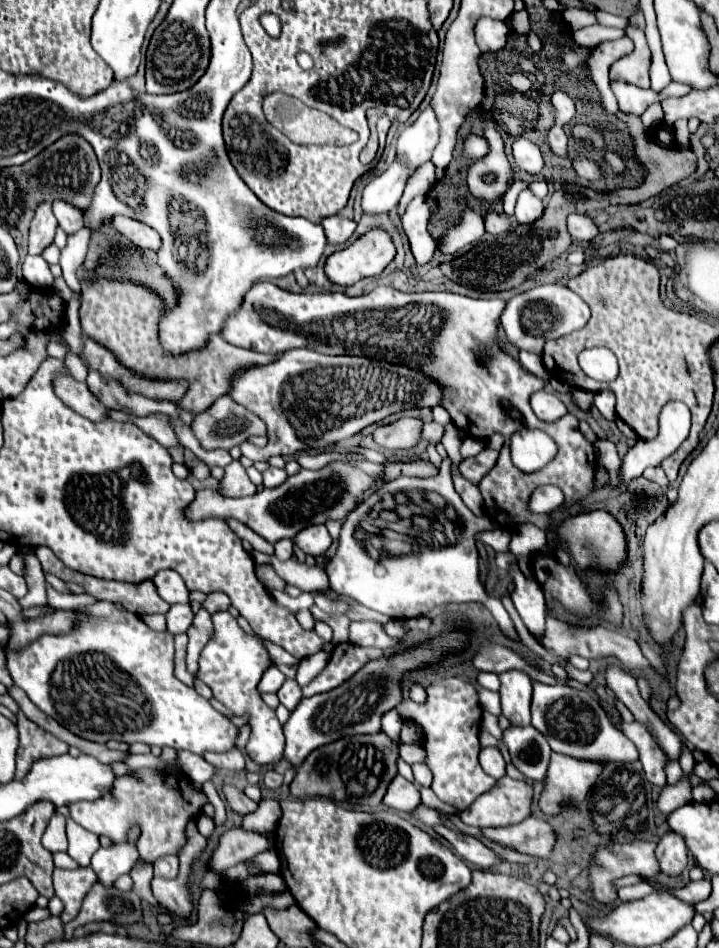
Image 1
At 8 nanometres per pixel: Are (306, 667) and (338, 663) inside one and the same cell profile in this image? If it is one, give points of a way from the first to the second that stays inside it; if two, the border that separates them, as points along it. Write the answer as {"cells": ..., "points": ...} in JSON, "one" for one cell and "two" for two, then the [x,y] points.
{"cells":"two","points":[[301,687],[305,687],[307,684],[310,684],[312,682],[312,679],[315,679],[324,670],[324,667],[328,664],[330,653]]}

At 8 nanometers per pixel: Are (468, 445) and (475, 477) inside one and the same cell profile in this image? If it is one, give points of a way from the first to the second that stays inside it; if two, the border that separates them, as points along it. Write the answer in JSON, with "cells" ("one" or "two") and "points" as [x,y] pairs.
{"cells":"two","points":[[464,459],[475,457],[479,452],[482,452],[484,450],[484,445],[486,444]]}

